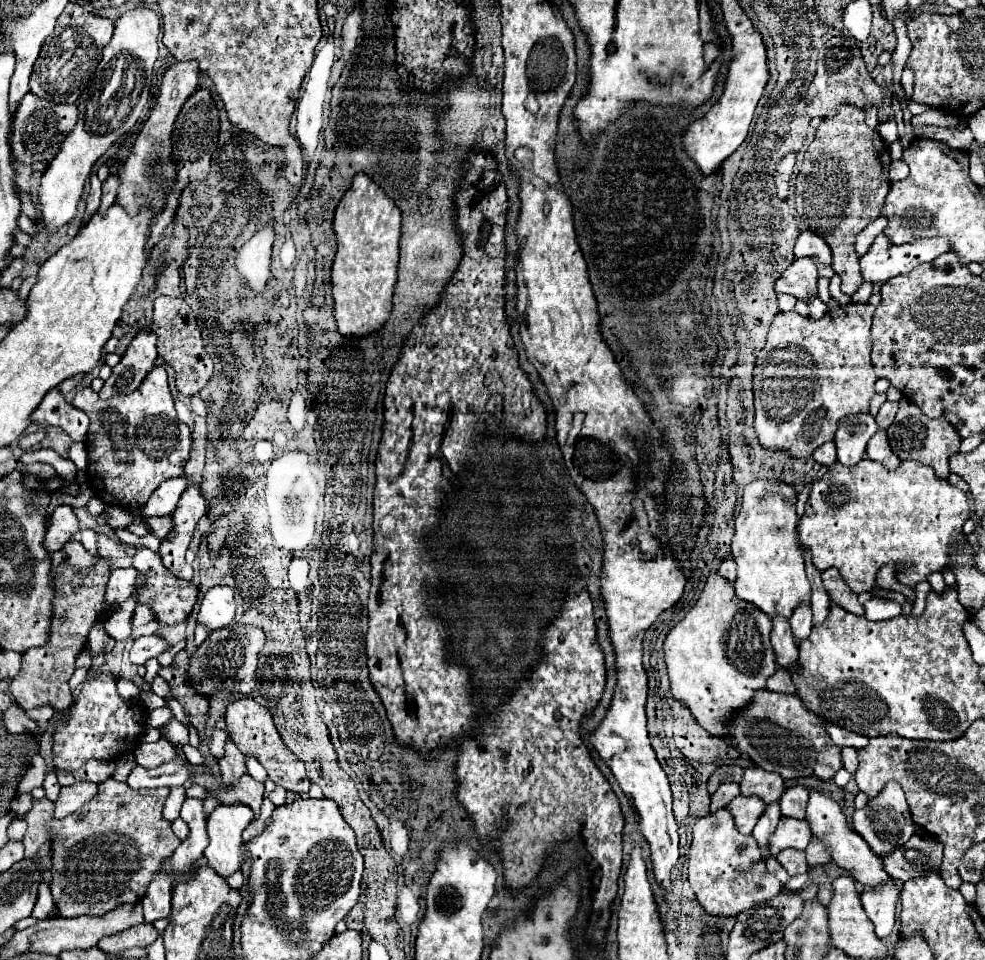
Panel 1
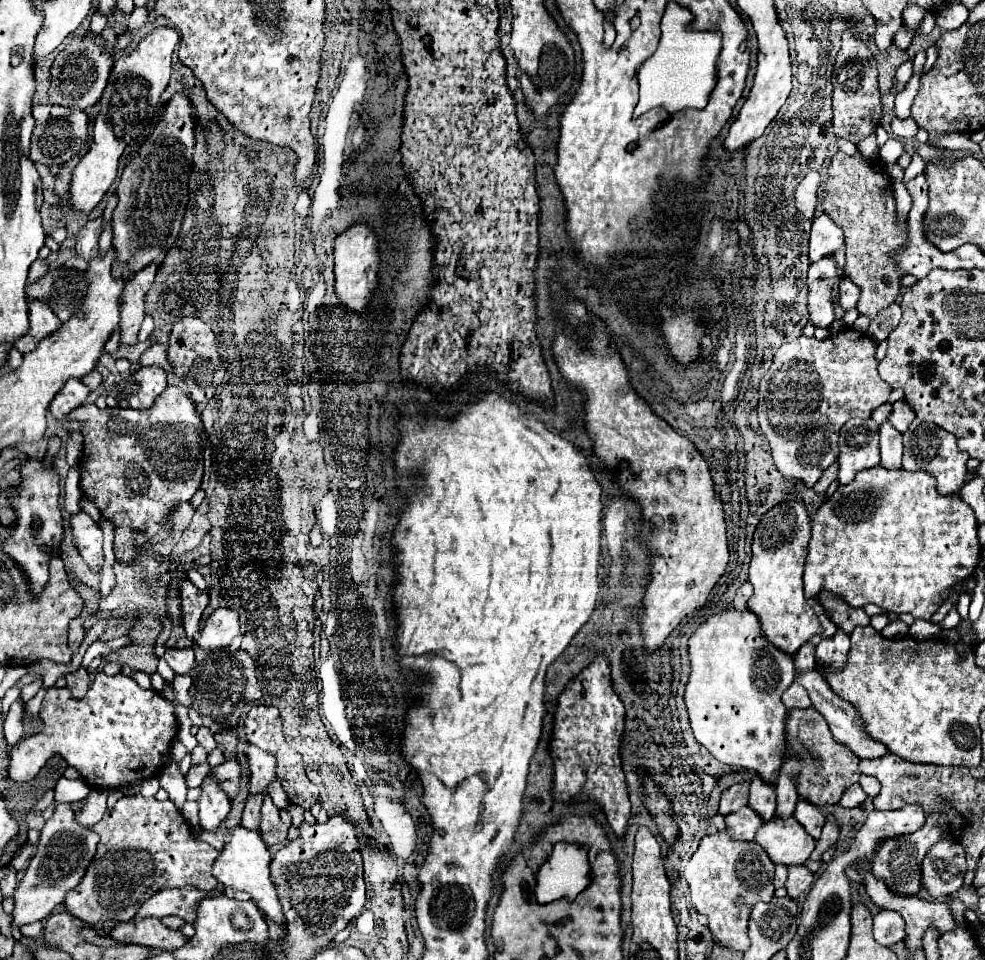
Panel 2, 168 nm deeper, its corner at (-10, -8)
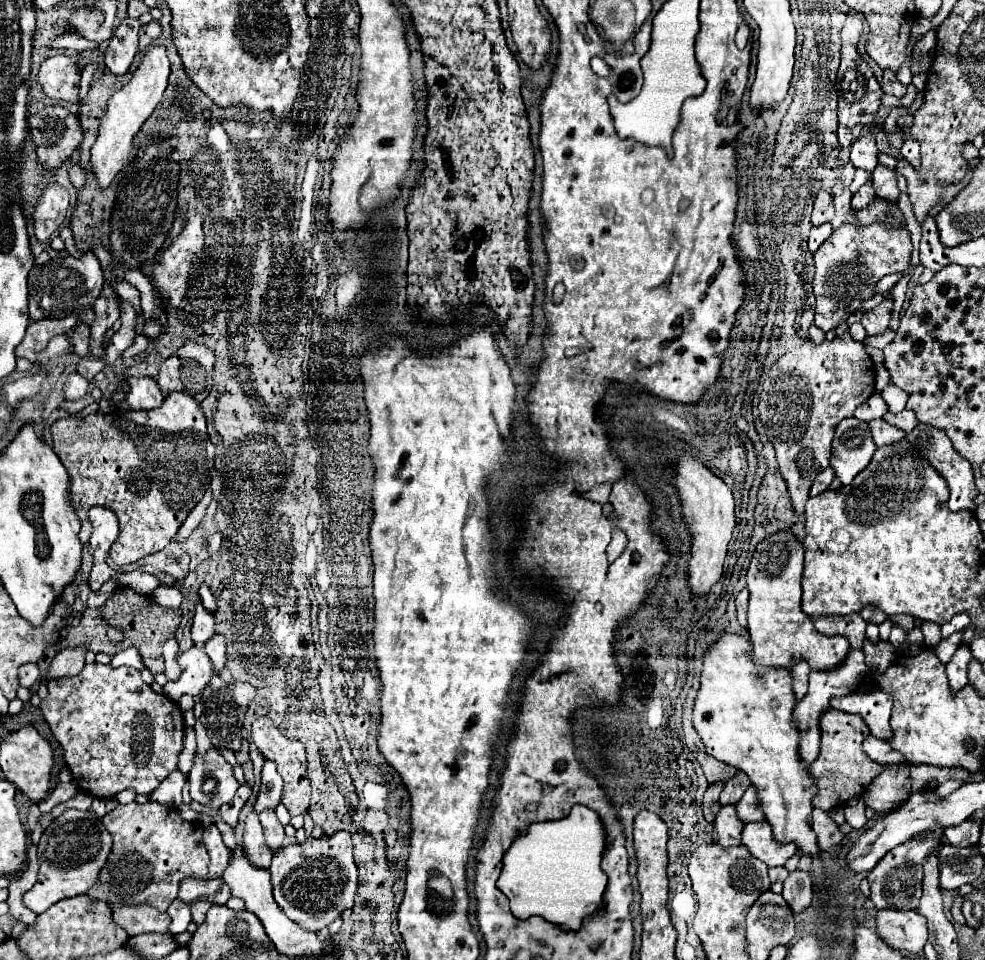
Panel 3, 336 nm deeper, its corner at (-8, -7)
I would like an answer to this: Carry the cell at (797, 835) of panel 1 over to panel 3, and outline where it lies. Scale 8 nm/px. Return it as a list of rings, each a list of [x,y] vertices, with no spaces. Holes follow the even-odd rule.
[[[767,820],[745,824],[741,838],[743,838],[743,844],[749,848],[749,852],[755,858],[761,858],[767,866],[785,866],[785,862],[791,856],[799,854],[799,848],[793,842],[791,844],[775,842],[771,824]]]

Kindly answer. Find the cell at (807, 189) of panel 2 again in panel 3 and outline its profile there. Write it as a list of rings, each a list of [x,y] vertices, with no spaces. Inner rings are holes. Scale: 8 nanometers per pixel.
[[[819,190],[813,202],[813,214],[811,214],[811,222],[813,226],[825,224],[833,220],[833,202],[831,202],[831,194],[827,190]]]

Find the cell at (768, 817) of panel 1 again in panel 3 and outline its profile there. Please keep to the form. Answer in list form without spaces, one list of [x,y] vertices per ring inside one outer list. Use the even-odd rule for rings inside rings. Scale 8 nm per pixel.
[[[851,650],[847,652],[845,660],[839,662],[835,668],[831,670],[811,670],[809,676],[809,690],[803,696],[803,702],[797,702],[795,710],[793,710],[793,722],[799,730],[799,756],[803,764],[811,764],[817,754],[819,754],[819,716],[823,710],[829,708],[829,698],[831,696],[845,696],[849,692],[853,692],[857,688],[859,682],[863,682],[863,678],[867,676],[867,664],[865,664],[865,656],[861,650]]]

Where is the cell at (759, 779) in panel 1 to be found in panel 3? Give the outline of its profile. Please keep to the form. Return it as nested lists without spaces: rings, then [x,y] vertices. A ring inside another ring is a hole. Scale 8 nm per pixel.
[[[749,786],[749,790],[743,794],[743,798],[737,804],[737,814],[743,822],[759,822],[765,820],[763,808],[759,806],[759,798],[757,798],[757,790],[755,786]]]

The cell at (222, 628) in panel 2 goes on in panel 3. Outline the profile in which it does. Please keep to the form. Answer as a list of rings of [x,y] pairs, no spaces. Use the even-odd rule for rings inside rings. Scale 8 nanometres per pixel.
[[[213,634],[213,638],[209,638],[203,646],[203,652],[209,654],[213,668],[219,672],[223,670],[223,662],[225,662],[225,636],[223,634]]]

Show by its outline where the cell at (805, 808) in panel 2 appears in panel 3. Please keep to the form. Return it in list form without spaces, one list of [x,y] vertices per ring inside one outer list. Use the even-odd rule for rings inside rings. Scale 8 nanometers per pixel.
[[[813,808],[813,832],[817,834],[817,844],[821,850],[829,850],[831,846],[839,844],[843,840],[843,834],[839,832],[839,826],[827,816],[827,812]]]

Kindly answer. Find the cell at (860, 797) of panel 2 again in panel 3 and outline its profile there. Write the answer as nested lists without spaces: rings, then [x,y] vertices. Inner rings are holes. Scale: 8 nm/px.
[[[853,798],[851,802],[847,802],[845,806],[845,818],[853,828],[863,828],[867,818],[865,818],[865,802],[863,798]]]

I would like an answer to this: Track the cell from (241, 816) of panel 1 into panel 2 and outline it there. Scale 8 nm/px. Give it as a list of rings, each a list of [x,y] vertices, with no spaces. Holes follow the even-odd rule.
[[[235,827],[231,831],[231,839],[225,845],[225,849],[219,853],[219,859],[213,867],[213,875],[215,879],[223,885],[223,887],[231,887],[231,889],[241,889],[251,893],[251,899],[255,901],[255,905],[259,907],[261,913],[265,913],[265,917],[269,917],[271,921],[275,921],[279,927],[285,927],[285,917],[281,911],[281,905],[277,901],[277,893],[275,893],[275,885],[271,881],[271,873],[269,873],[269,865],[271,865],[271,855],[261,839],[261,835],[257,831],[249,831],[245,827]]]

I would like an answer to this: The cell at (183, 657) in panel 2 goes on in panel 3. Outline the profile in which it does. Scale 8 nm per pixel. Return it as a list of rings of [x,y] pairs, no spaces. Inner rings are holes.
[[[193,646],[177,656],[177,664],[181,668],[181,676],[179,680],[167,682],[163,686],[163,694],[173,702],[177,702],[183,694],[199,696],[213,676],[213,666],[207,654],[203,654],[201,648]]]

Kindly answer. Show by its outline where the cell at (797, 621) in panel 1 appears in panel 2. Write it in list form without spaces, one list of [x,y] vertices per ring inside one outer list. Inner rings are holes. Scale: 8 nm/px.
[[[809,645],[801,647],[801,651],[797,651],[797,655],[795,655],[795,669],[803,673],[803,671],[811,671],[815,667],[817,667],[817,663],[815,663],[815,647],[809,647]]]

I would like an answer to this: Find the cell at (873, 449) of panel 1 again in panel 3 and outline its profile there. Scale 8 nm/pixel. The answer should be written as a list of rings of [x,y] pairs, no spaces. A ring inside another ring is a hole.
[[[883,418],[871,420],[869,426],[871,426],[871,434],[873,434],[873,440],[875,440],[877,446],[887,446],[891,442],[899,442],[899,440],[905,438],[903,430],[899,430],[897,426],[891,426]]]

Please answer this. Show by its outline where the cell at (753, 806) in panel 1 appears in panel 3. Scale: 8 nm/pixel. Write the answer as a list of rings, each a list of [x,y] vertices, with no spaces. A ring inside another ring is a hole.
[[[723,806],[713,824],[715,824],[715,832],[717,832],[717,842],[723,848],[741,844],[741,832],[743,832],[745,822],[737,818],[735,806]]]

